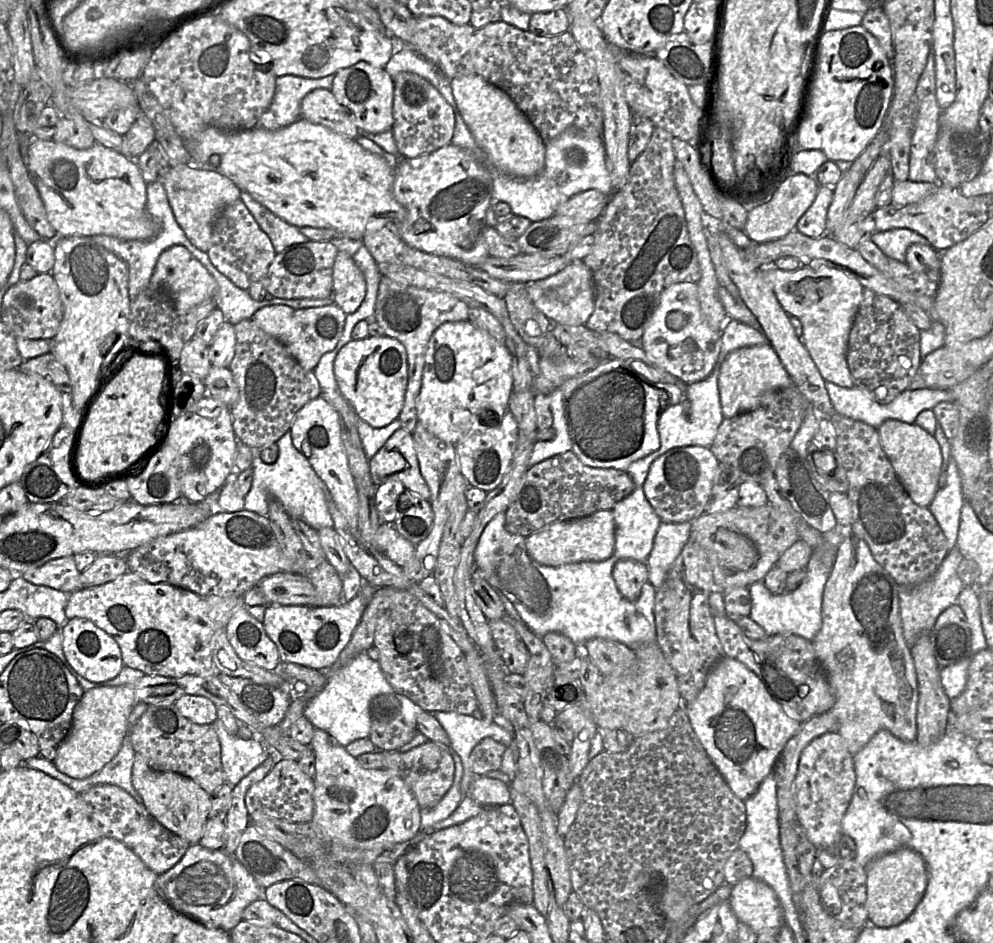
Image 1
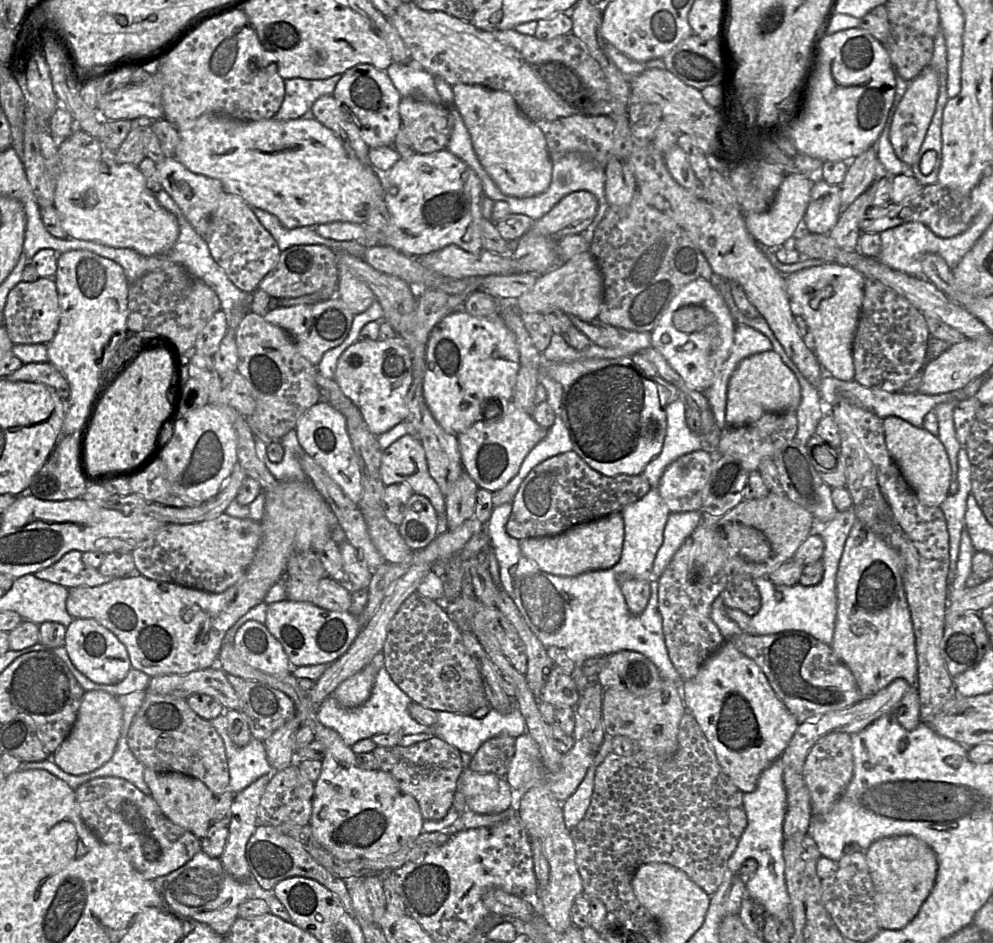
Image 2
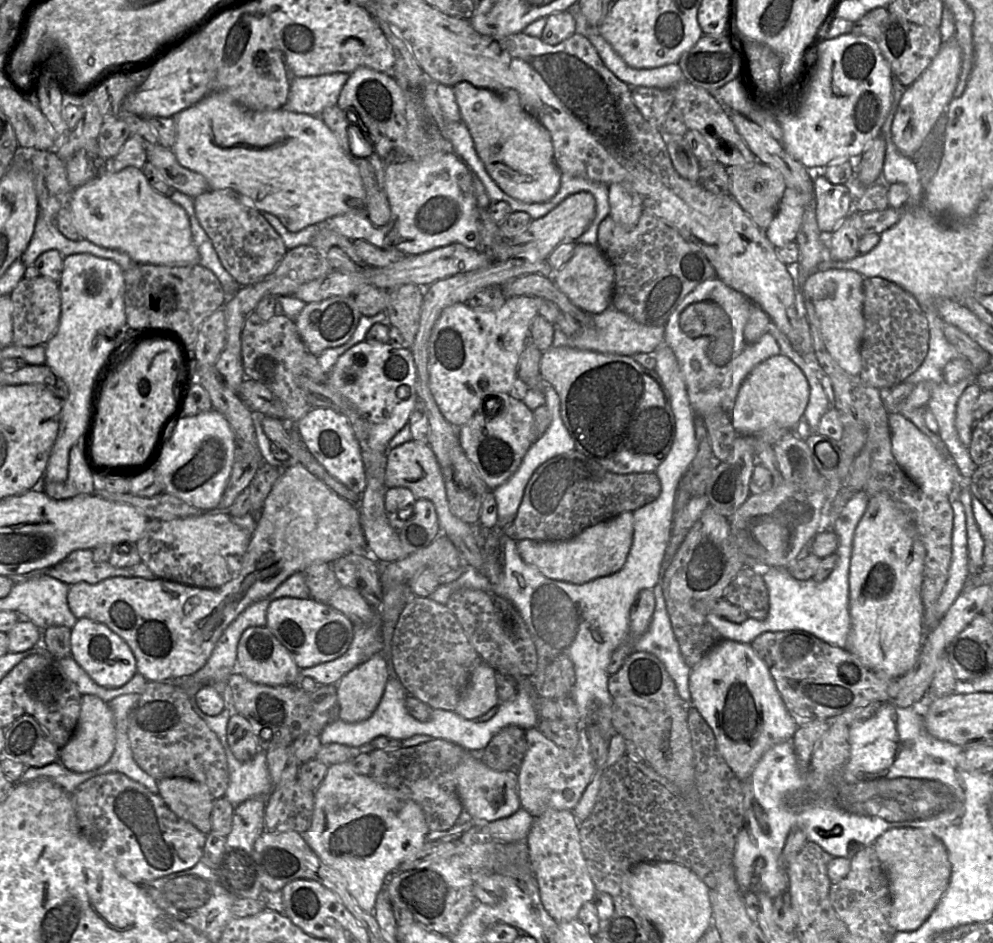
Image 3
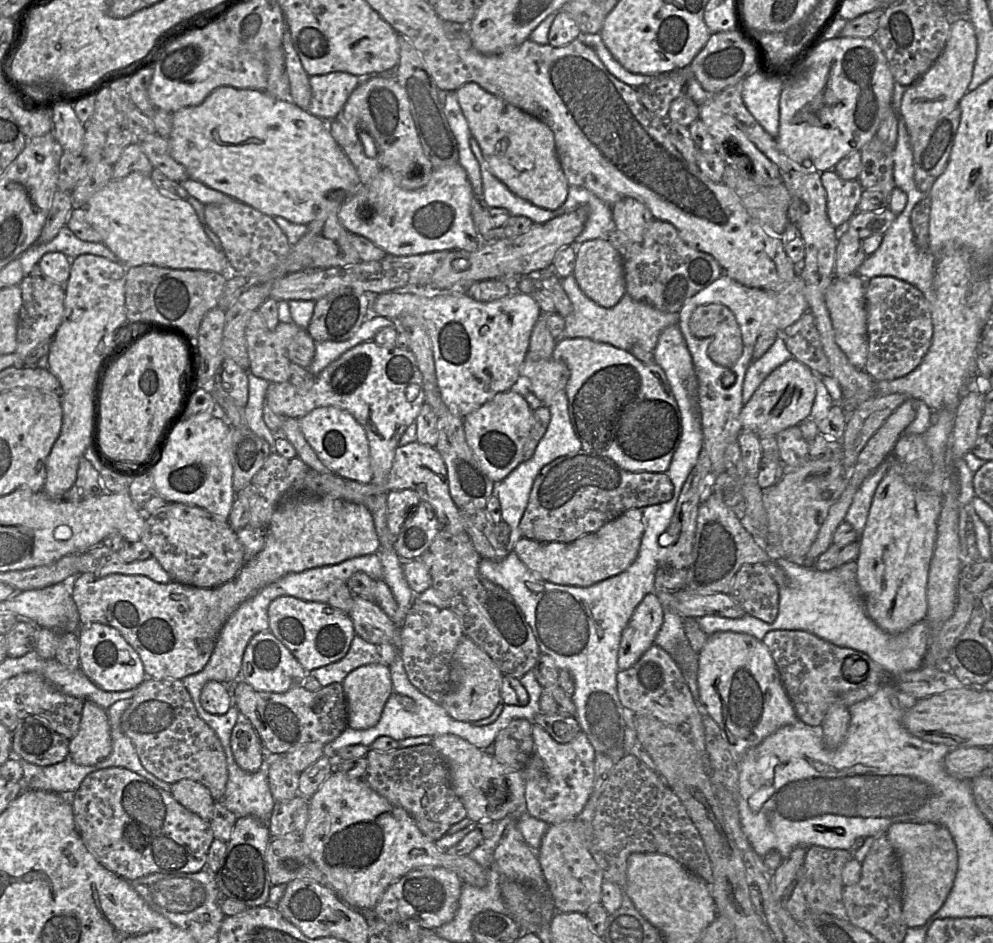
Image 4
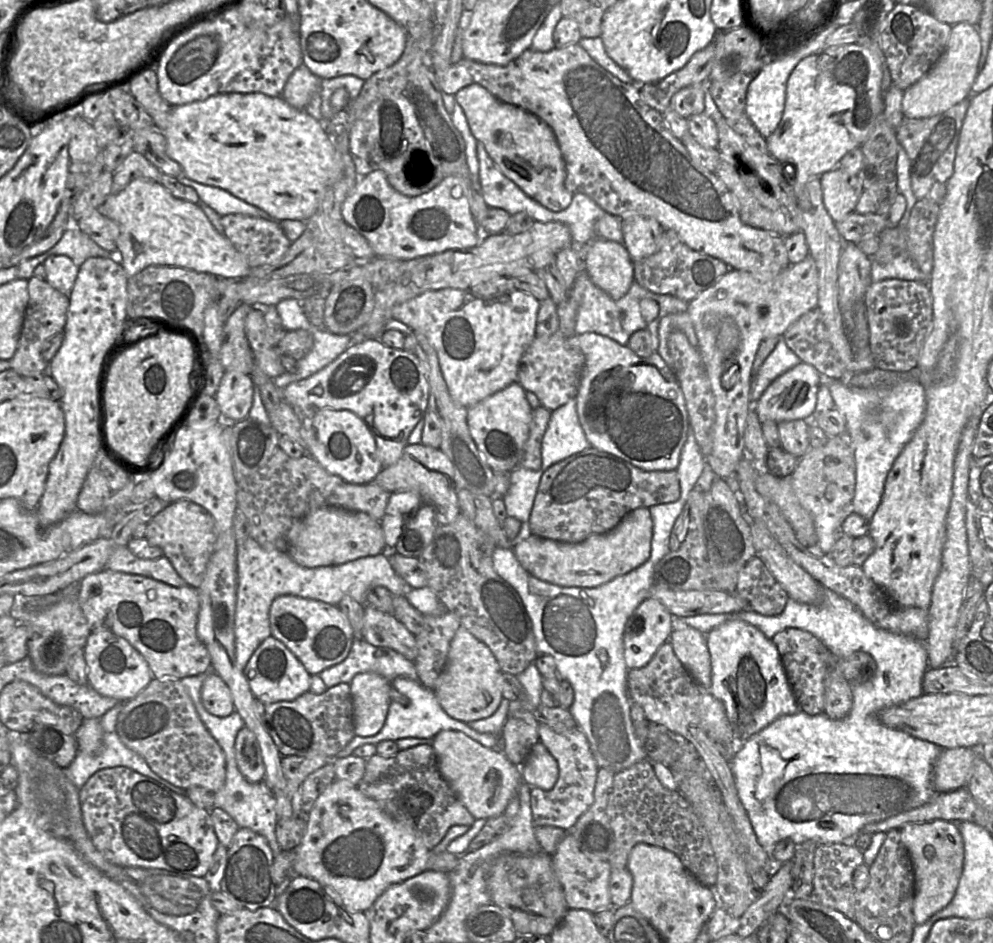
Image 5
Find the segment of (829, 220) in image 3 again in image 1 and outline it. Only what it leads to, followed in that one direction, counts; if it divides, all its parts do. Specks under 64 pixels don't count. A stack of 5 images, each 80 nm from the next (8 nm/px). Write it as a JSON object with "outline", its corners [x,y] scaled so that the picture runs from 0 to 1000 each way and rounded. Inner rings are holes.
{"outline":[[[825,196],[820,214],[803,235],[801,245],[817,252],[829,250],[832,247],[833,225],[839,206],[839,198]]]}

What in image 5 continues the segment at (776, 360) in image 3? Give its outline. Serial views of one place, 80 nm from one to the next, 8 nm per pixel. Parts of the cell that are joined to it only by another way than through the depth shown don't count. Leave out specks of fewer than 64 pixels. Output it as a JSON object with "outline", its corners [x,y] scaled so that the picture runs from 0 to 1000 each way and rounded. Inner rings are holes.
{"outline":[[[807,384],[779,402],[759,427],[764,445],[766,449],[779,446],[783,450],[819,441],[825,408],[826,396],[819,388]]]}

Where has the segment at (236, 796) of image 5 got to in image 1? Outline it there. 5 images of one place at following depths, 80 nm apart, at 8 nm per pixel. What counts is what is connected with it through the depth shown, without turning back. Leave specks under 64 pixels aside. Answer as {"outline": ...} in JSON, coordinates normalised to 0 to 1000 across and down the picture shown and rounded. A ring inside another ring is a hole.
{"outline":[[[228,773],[219,776],[227,830],[236,835],[271,803],[271,794],[260,780],[243,784]]]}

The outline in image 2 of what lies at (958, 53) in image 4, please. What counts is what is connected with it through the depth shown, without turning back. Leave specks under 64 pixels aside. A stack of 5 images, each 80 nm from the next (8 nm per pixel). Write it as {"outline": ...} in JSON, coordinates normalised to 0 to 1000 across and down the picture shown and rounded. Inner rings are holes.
{"outline":[[[934,70],[915,87],[914,93],[902,117],[896,136],[896,150],[904,169],[914,175],[918,175],[920,172],[932,147],[943,116],[945,99],[946,80],[941,73]]]}

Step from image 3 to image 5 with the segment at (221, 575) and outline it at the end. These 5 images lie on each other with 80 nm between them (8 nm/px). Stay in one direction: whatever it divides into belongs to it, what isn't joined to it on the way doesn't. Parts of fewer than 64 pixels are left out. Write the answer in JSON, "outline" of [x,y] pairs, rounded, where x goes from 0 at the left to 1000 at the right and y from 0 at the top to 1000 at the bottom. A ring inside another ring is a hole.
{"outline":[[[190,530],[170,533],[148,555],[146,571],[164,583],[164,589],[189,621],[201,622],[218,574],[217,554],[206,539]]]}

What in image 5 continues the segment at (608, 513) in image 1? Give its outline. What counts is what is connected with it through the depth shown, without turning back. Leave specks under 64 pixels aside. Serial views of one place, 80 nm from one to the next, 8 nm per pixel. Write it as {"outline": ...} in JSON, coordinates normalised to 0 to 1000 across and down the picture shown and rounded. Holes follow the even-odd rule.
{"outline":[[[654,539],[633,543],[617,561],[597,566],[581,576],[565,575],[534,567],[517,585],[536,611],[565,622],[601,622],[631,609],[651,596],[656,586],[658,554]]]}

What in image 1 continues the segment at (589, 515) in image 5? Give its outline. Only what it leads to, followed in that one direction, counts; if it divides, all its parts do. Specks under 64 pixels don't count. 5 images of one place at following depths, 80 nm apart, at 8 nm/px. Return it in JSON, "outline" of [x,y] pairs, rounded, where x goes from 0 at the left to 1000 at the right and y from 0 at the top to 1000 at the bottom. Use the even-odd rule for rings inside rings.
{"outline":[[[571,478],[532,496],[524,522],[509,542],[509,560],[514,565],[531,571],[558,554],[615,541],[639,517],[637,508],[630,499],[591,494],[576,478]]]}

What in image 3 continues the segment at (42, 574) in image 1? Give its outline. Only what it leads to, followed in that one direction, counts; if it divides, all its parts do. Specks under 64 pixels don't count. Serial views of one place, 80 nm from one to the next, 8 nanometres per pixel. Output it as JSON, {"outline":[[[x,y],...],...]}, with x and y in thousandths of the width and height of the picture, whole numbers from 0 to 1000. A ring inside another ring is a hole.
{"outline":[[[93,582],[75,583],[62,596],[46,603],[44,608],[70,621],[80,617],[98,619],[114,612],[159,614],[145,597],[117,602],[109,595],[97,596]]]}

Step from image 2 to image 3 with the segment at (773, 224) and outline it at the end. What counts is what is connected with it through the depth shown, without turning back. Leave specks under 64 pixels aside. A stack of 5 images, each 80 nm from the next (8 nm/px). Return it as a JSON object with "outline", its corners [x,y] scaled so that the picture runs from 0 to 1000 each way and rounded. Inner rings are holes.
{"outline":[[[793,198],[782,226],[769,247],[784,264],[801,257],[811,225],[811,210],[801,200]]]}

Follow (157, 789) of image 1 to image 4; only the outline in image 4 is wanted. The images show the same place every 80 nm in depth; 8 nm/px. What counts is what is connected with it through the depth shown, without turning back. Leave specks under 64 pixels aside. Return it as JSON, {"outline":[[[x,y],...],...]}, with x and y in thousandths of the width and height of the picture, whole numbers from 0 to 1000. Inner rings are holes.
{"outline":[[[183,826],[172,832],[172,843],[188,859],[211,871],[217,848],[201,829]]]}

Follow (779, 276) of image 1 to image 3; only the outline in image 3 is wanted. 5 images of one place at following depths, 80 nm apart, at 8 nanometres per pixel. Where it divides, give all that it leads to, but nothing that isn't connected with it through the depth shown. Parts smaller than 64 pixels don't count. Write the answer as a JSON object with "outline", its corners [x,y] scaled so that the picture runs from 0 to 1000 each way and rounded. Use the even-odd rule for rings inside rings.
{"outline":[[[824,286],[814,293],[805,306],[821,329],[833,372],[845,388],[857,398],[865,398],[867,393],[866,369],[871,350],[870,296],[860,286]]]}

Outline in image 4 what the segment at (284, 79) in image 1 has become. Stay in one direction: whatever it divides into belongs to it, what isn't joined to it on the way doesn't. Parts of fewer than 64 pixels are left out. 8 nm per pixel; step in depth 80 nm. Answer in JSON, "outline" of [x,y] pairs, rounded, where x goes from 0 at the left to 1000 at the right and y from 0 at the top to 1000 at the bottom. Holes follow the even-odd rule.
{"outline":[[[344,75],[312,81],[314,104],[309,118],[323,126],[337,126],[364,86]]]}

